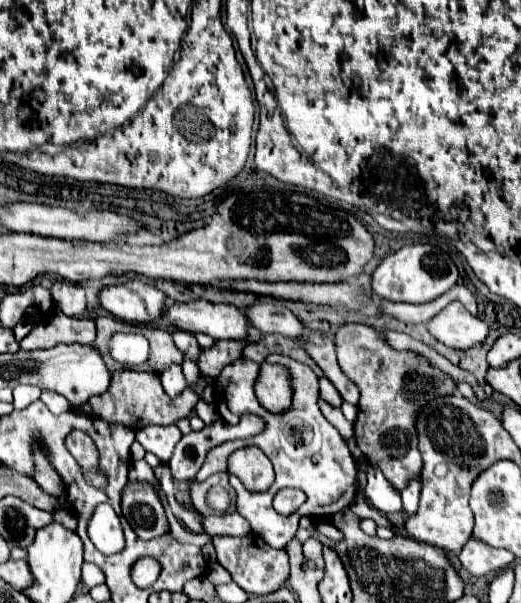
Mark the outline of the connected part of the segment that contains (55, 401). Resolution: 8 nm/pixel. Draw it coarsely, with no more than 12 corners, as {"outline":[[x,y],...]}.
{"outline":[[44,391],[42,401],[56,415],[72,409],[64,397]]}

